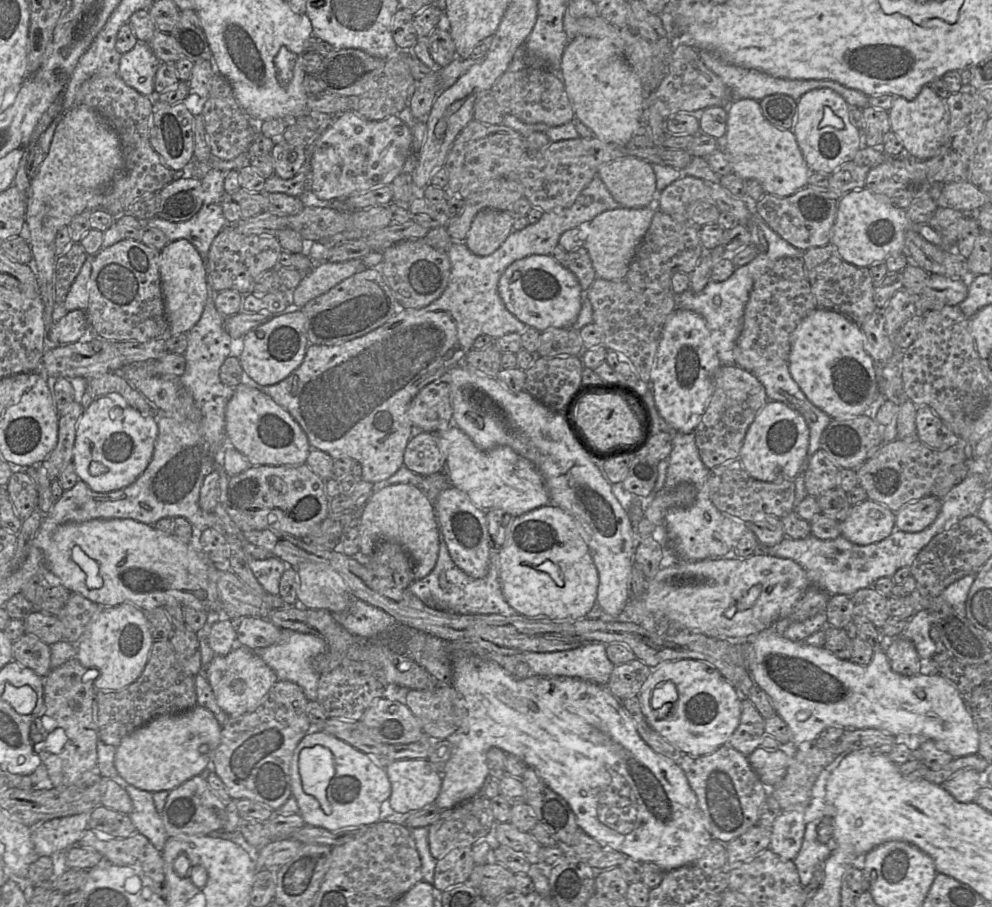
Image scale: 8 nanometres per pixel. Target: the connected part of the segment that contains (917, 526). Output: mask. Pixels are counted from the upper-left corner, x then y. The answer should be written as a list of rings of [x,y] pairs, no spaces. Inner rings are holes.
[[[933,495],[910,502],[895,512],[896,529],[911,533],[923,531],[936,520],[941,507],[941,498]]]

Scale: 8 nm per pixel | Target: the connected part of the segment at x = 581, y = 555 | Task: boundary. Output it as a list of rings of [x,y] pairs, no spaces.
[[[549,503],[518,517],[514,517],[506,541],[500,548],[500,577],[502,592],[507,603],[516,610],[519,615],[532,619],[552,620],[553,622],[574,622],[578,619],[585,618],[597,599],[599,574],[593,562],[589,548],[573,517],[561,507],[553,503]]]

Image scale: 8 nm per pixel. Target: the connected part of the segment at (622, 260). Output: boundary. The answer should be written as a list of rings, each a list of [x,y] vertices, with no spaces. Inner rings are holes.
[[[617,208],[604,211],[585,226],[583,246],[589,253],[596,275],[605,280],[623,280],[635,252],[648,231],[654,211],[644,208]]]

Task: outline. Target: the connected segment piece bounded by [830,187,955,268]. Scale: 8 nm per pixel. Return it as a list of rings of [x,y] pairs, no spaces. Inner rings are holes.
[[[864,187],[862,189],[852,190],[850,192],[846,193],[844,196],[842,196],[838,200],[837,215],[836,215],[835,223],[832,228],[830,243],[837,249],[839,255],[846,262],[848,262],[854,266],[857,266],[857,267],[867,267],[868,268],[868,267],[874,265],[875,263],[884,261],[891,254],[905,252],[905,233],[908,229],[916,230],[926,241],[930,242],[931,244],[934,244],[934,245],[940,246],[940,247],[944,247],[947,249],[948,248],[955,249],[955,245],[954,246],[945,246],[940,235],[929,224],[913,225],[909,221],[909,219],[906,215],[905,209],[901,209],[901,208],[894,206],[885,196],[876,194],[876,193],[870,191],[867,187]]]

